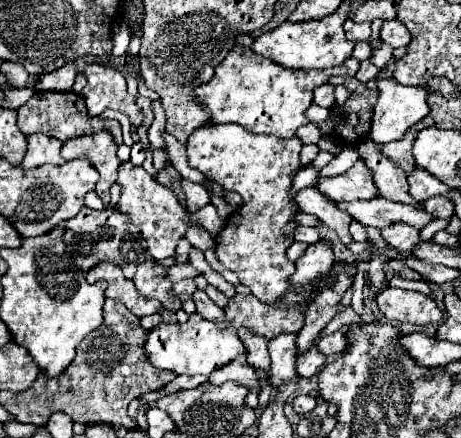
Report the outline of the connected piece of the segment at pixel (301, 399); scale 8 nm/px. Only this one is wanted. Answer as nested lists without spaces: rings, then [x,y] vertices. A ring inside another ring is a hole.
[[[298,395],[294,401],[292,401],[292,407],[298,415],[306,415],[310,413],[314,407],[316,407],[316,399],[310,397],[310,395]]]

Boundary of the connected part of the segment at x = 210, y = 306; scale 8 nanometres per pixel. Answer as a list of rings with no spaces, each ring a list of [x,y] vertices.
[[[196,291],[192,299],[194,299],[194,303],[196,303],[198,313],[200,313],[204,319],[208,319],[208,321],[212,321],[212,323],[220,323],[220,329],[226,327],[226,317],[224,317],[222,309],[216,307],[216,305],[212,303],[212,299],[210,299],[204,291]]]

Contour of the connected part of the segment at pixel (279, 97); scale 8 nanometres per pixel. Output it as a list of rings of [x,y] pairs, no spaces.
[[[244,33],[236,39],[236,45],[230,49],[226,59],[216,67],[214,77],[196,87],[198,101],[204,103],[212,119],[210,123],[238,123],[246,125],[252,133],[270,133],[278,137],[292,137],[300,125],[306,125],[306,109],[312,103],[312,91],[322,83],[328,83],[334,75],[354,75],[358,71],[358,59],[350,57],[340,67],[332,69],[286,69],[252,53],[252,35]]]

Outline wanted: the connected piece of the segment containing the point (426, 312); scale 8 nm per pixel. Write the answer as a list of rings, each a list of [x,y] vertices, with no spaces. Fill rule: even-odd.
[[[388,287],[376,295],[376,305],[380,313],[392,323],[440,323],[442,311],[430,295],[418,291],[404,291]]]

